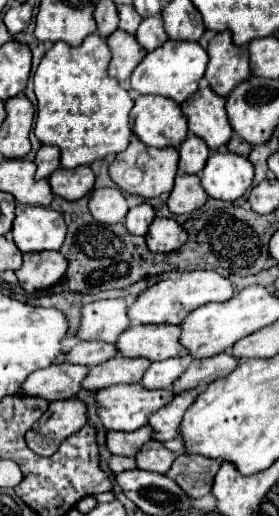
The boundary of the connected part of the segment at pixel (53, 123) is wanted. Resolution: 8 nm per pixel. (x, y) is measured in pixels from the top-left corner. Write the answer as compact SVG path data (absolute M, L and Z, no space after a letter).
M93 33L81 47L55 43L33 75L37 95L35 135L41 143L61 149L61 167L65 169L91 165L95 159L117 155L129 145L129 111L133 99L117 79L107 75L109 61L111 51L107 41Z

